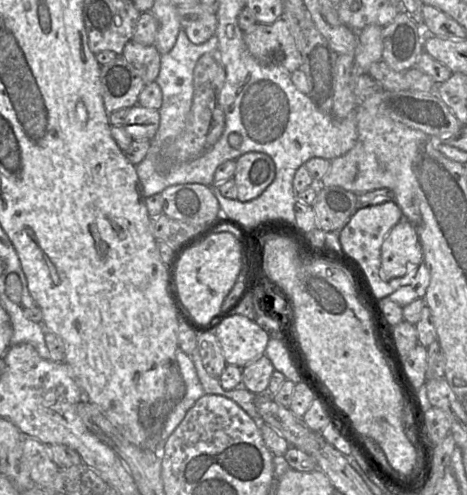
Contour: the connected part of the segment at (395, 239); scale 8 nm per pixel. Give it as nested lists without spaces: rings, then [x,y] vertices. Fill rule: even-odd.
[[[407,219],[397,223],[381,246],[381,265],[386,278],[396,278],[424,263],[419,236]]]

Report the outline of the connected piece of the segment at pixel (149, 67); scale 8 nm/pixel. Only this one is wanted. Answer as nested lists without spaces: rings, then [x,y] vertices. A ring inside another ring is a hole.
[[[129,41],[121,56],[133,65],[146,84],[156,81],[161,66],[161,54],[155,45],[142,45]]]

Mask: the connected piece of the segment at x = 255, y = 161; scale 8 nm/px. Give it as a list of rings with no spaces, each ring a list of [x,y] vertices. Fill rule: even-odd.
[[[248,152],[236,159],[233,181],[237,187],[237,200],[247,202],[257,198],[275,178],[275,165],[270,156],[262,152]]]

